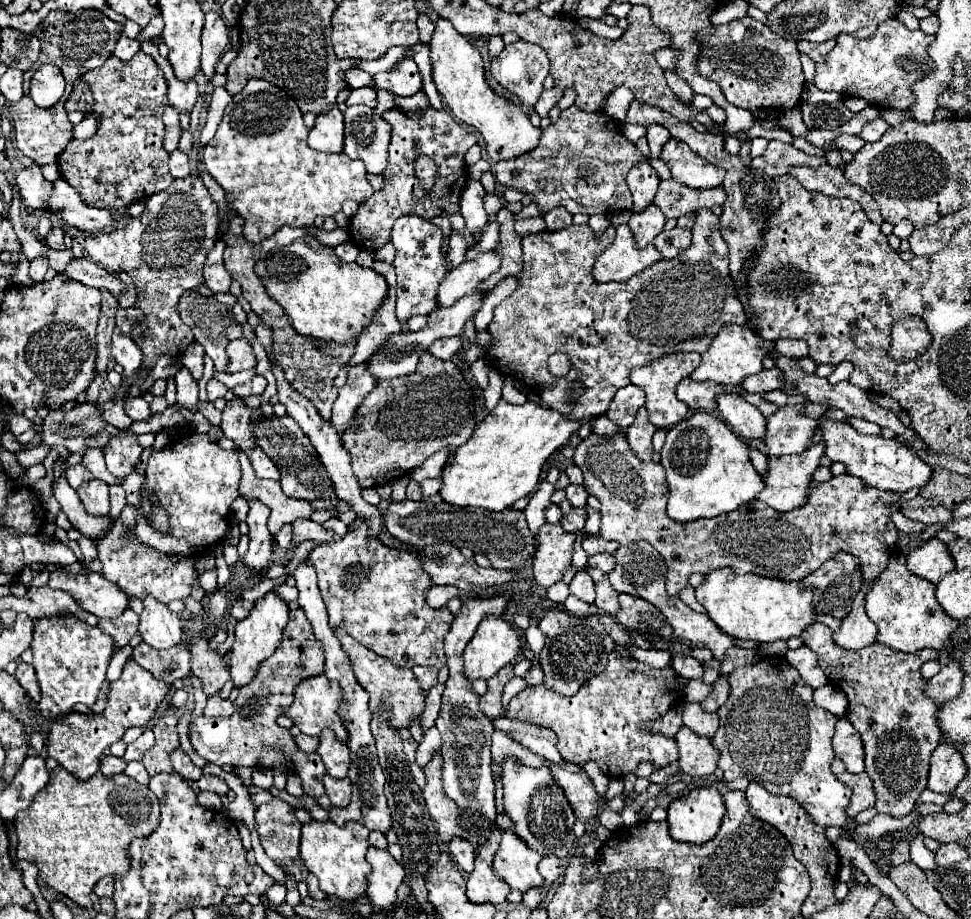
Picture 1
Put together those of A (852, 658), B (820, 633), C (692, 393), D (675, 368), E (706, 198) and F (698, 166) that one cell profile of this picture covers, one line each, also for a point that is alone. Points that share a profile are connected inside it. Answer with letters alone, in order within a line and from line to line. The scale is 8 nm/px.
A B
C
D
E
F

